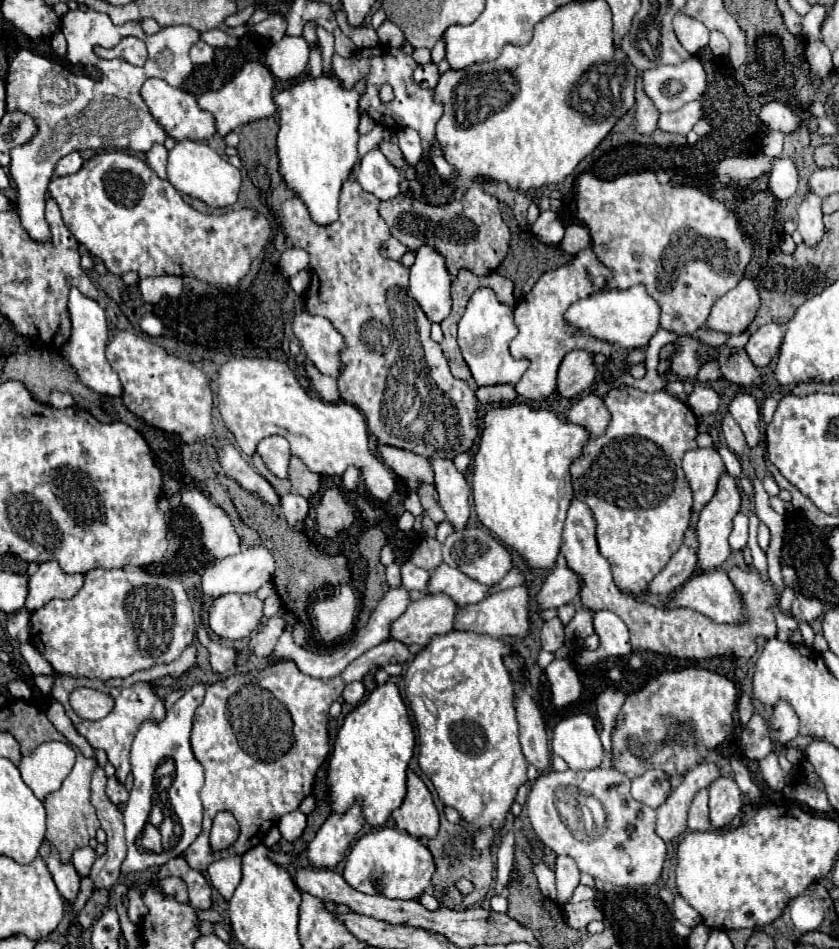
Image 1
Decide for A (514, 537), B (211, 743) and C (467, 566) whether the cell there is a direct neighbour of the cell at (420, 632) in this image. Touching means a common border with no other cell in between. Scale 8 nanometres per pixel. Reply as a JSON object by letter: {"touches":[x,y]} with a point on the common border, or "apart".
{"A":"apart","B":{"touches":[399,641]},"C":"apart"}

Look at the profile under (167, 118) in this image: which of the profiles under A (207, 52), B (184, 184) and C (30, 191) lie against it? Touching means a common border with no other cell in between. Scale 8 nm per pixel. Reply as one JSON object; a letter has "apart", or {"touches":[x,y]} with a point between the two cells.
{"A":"apart","B":{"touches":[192,139]},"C":{"touches":[147,106]}}

